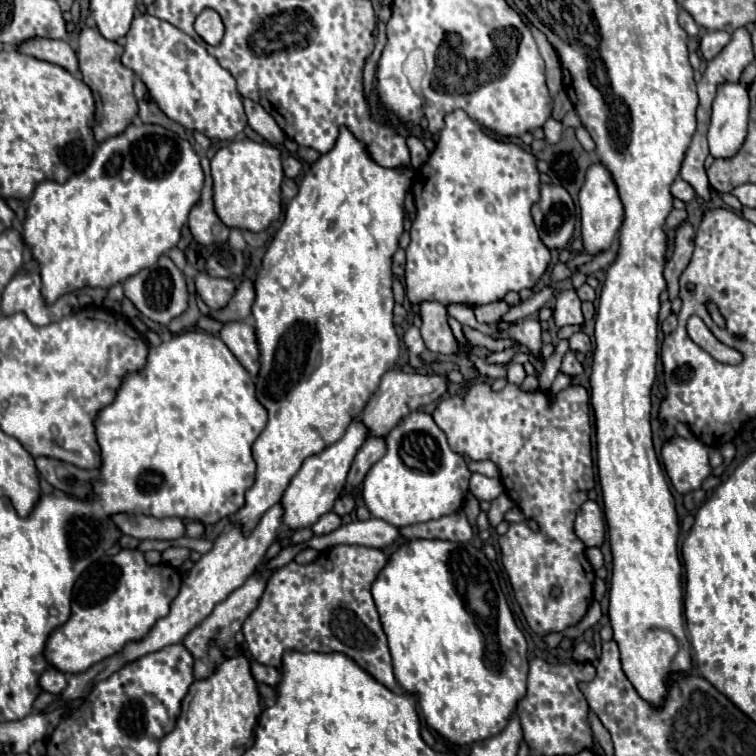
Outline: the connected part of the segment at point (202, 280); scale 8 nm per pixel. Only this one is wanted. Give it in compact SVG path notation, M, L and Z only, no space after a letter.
M204 271L196 275L196 293L210 309L220 309L234 295L234 283L230 279L216 279Z

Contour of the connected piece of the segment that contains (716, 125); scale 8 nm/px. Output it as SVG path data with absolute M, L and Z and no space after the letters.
M742 83L718 85L718 93L712 103L712 121L708 127L708 145L712 157L736 155L740 143L744 143L748 107L750 99Z

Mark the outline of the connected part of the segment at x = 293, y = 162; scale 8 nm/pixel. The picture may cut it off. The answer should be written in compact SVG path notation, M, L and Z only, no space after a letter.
M286 157L282 161L282 167L284 167L286 177L296 177L302 171L302 165L300 165L300 161L296 157Z

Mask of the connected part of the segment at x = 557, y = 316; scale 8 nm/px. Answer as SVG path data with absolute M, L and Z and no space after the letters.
M566 289L566 291L560 291L560 295L556 295L554 321L558 327L584 323L582 311L580 311L580 299L574 289Z

